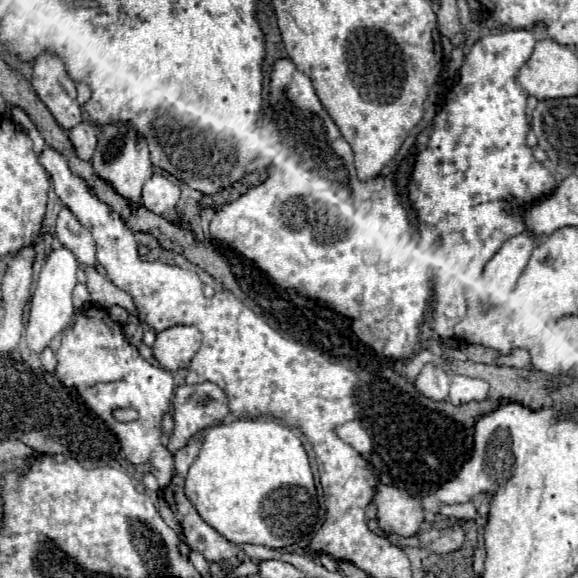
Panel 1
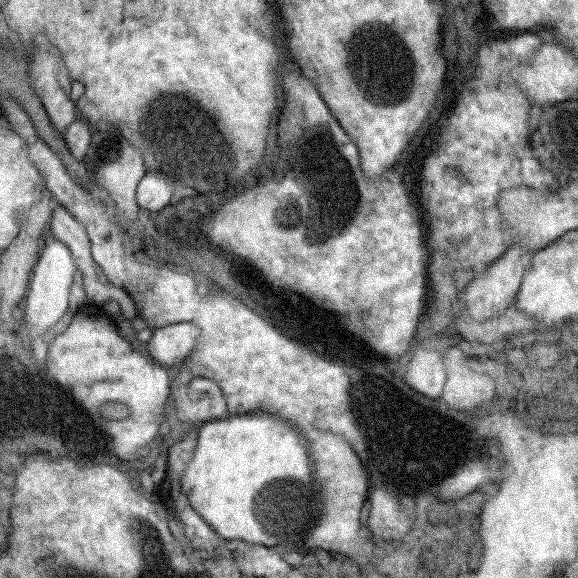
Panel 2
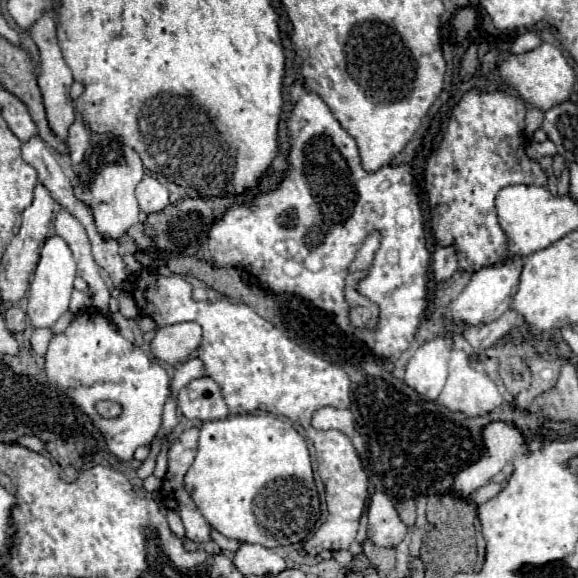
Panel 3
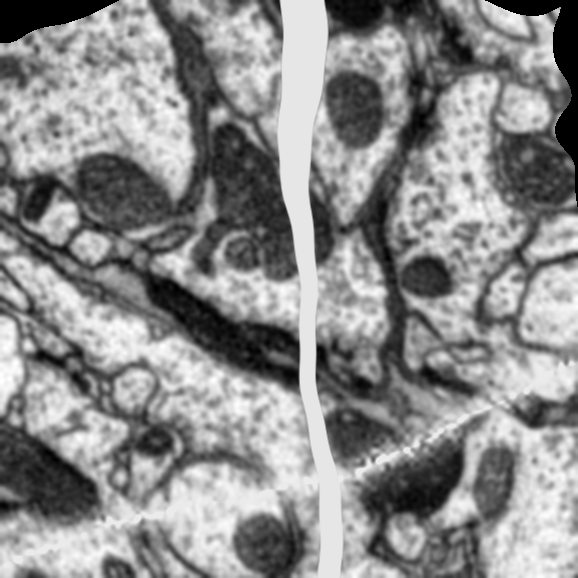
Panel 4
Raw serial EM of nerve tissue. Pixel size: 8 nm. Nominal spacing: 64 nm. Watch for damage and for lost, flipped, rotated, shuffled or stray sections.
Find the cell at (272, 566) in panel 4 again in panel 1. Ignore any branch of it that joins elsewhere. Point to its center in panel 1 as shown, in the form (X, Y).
(253, 483)

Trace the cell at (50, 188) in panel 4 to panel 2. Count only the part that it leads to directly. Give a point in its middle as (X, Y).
(117, 167)

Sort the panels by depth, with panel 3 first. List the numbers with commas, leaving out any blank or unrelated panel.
3, 2, 1, 4

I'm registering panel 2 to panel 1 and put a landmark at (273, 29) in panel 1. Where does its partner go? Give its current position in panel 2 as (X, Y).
(278, 32)

